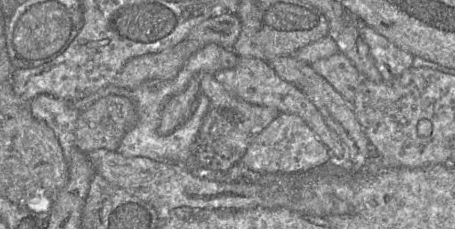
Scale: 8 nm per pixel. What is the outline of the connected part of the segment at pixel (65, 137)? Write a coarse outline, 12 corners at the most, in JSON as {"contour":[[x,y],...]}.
{"contour":[[49,94],[32,99],[32,115],[57,136],[69,164],[81,111]]}

